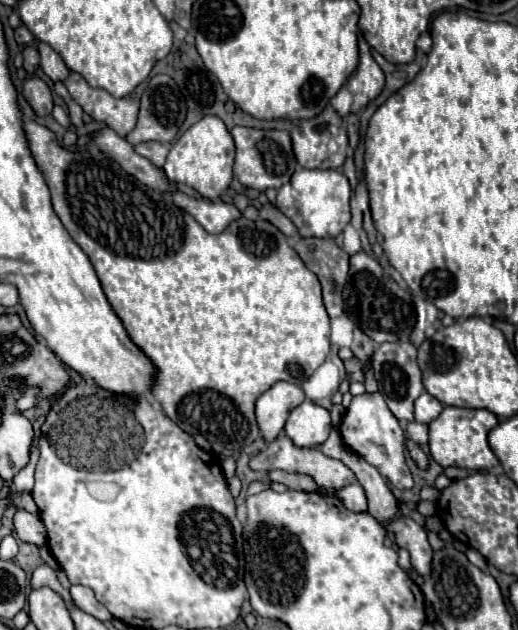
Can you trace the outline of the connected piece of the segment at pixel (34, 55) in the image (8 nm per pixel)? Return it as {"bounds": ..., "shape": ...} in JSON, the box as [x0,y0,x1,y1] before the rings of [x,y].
{"bounds":[23,46,39,74],"shape":[[[27,46],[23,50],[23,66],[25,66],[25,70],[29,74],[33,74],[37,70],[37,66],[39,66],[39,52],[33,46]]]}

